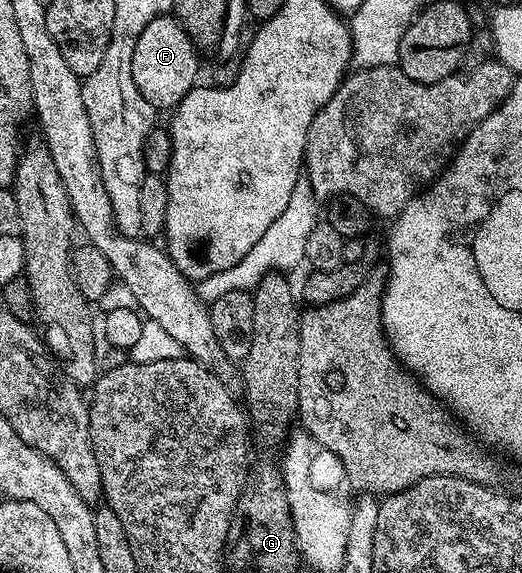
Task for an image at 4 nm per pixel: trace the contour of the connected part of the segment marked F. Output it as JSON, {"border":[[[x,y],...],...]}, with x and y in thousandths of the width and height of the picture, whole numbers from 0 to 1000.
{"border":[[[316,28],[287,35],[280,49],[272,49],[272,63],[264,63],[264,77],[257,77],[253,117],[257,119],[257,147],[264,147],[264,161],[280,168],[293,194],[335,194],[339,182],[377,148],[375,134],[383,129],[383,101],[375,79],[335,30]]]}

